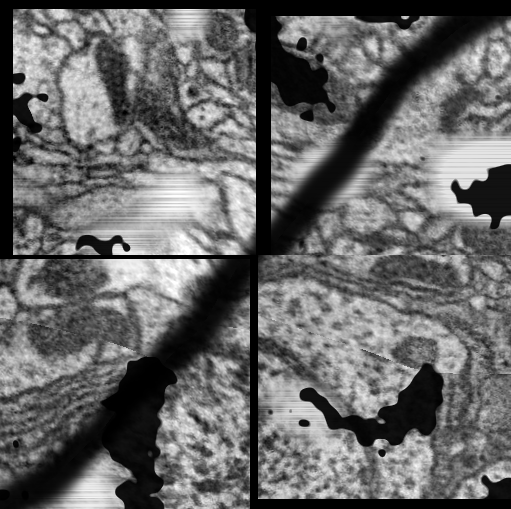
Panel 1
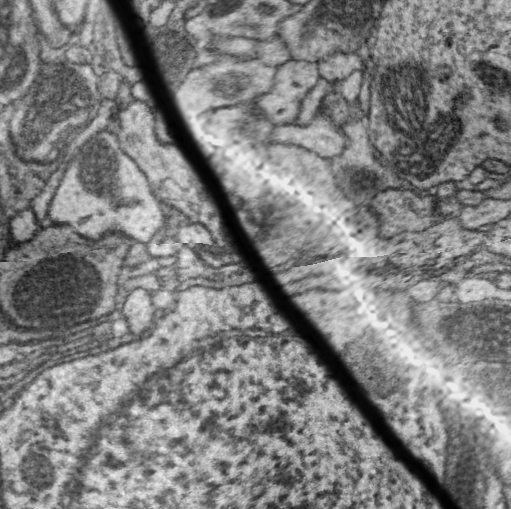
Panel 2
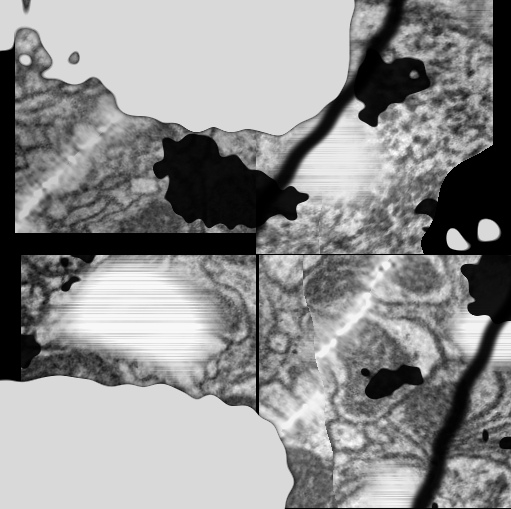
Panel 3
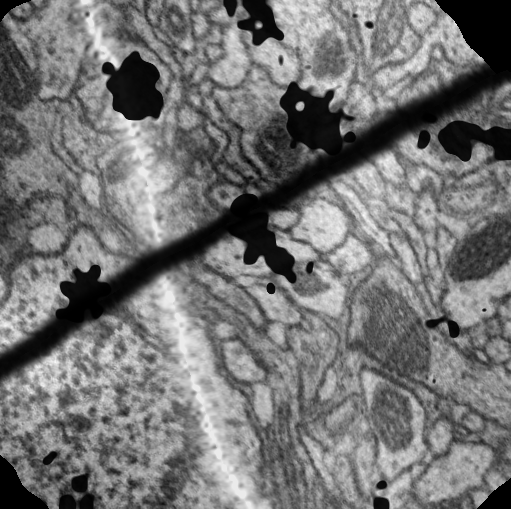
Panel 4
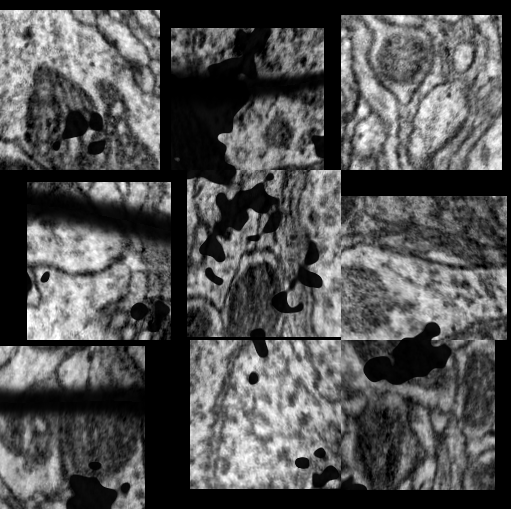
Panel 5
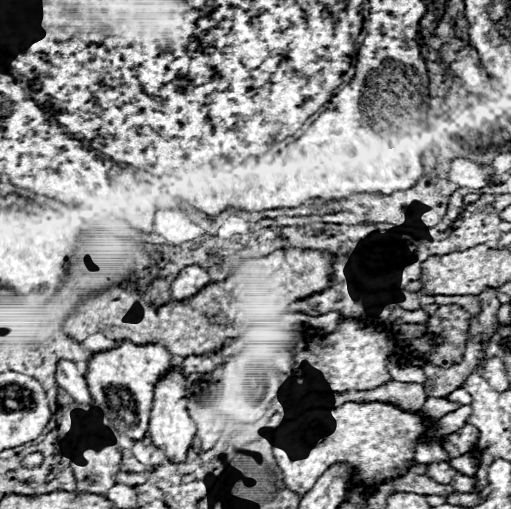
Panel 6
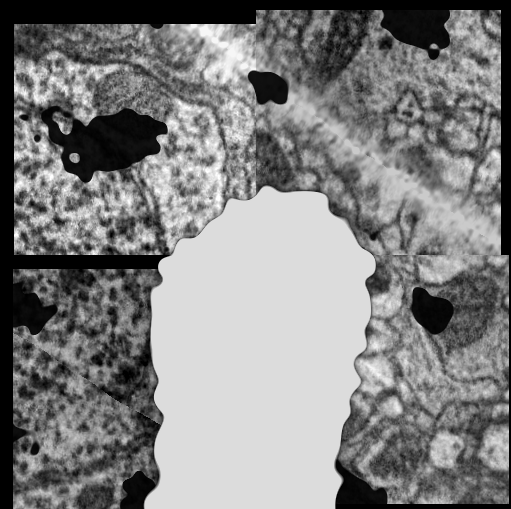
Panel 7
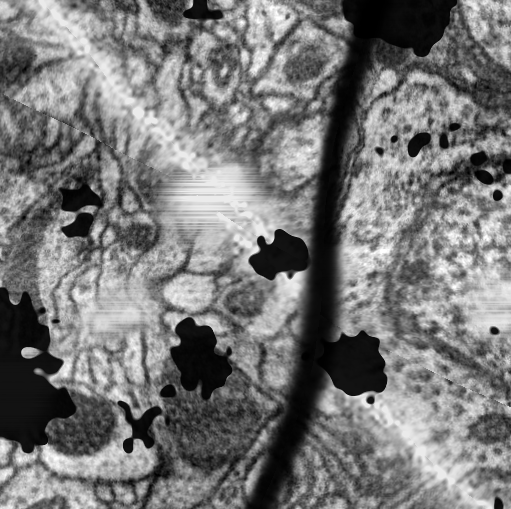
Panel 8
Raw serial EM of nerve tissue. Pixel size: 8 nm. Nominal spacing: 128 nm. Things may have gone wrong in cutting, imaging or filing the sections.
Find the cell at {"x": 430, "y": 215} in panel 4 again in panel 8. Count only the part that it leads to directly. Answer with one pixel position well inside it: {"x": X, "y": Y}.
{"x": 99, "y": 364}

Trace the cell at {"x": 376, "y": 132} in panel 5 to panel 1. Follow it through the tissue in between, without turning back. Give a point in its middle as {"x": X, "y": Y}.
{"x": 363, "y": 214}

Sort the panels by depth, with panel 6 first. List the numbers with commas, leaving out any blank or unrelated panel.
6, 7, 2, 3, 5, 1, 4, 8

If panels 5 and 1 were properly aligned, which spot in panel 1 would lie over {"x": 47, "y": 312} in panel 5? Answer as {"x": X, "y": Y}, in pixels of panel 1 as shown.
{"x": 22, "y": 44}

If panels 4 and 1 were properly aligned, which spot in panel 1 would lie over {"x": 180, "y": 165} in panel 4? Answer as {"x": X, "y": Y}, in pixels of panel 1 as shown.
{"x": 398, "y": 236}

